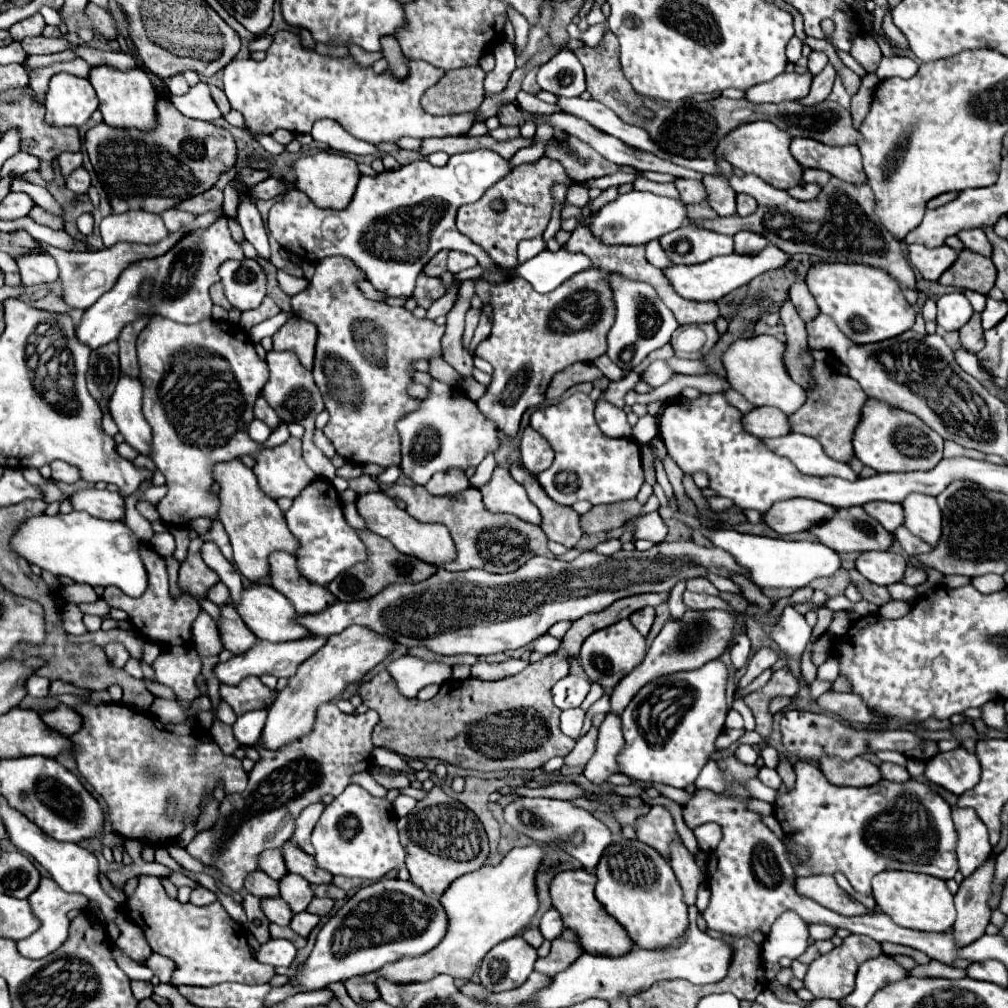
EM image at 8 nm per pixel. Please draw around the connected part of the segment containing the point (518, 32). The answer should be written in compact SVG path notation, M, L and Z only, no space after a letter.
M513 8L509 10L509 20L511 20L511 24L513 24L513 28L515 28L515 48L517 50L523 50L525 48L525 44L527 44L527 34L529 34L529 22L527 20L523 20L521 18L521 14L519 12L515 12Z

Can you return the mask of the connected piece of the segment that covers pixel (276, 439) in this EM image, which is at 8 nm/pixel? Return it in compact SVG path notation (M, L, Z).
M281 422L277 429L272 431L269 439L263 444L263 446L267 448L274 448L286 442L290 437L290 433L287 427L288 424L286 422Z

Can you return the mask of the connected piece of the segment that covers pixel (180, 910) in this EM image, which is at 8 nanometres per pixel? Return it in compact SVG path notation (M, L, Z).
M141 876L137 890L127 898L125 914L143 930L153 952L175 962L171 986L211 986L221 982L265 984L275 976L271 966L251 958L245 928L239 926L219 902L209 906L193 906L191 902L181 904L165 894L159 878Z

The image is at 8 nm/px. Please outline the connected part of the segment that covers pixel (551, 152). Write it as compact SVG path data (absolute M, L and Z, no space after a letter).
M565 134L563 138L561 136L559 138L551 138L545 144L545 156L551 158L551 160L557 160L565 168L567 176L575 184L585 184L587 180L601 178L601 176L613 174L617 170L631 172L631 174L639 172L633 166L617 166L613 162L607 162L589 144L585 144L583 140L579 140L575 136L569 136L569 134Z

